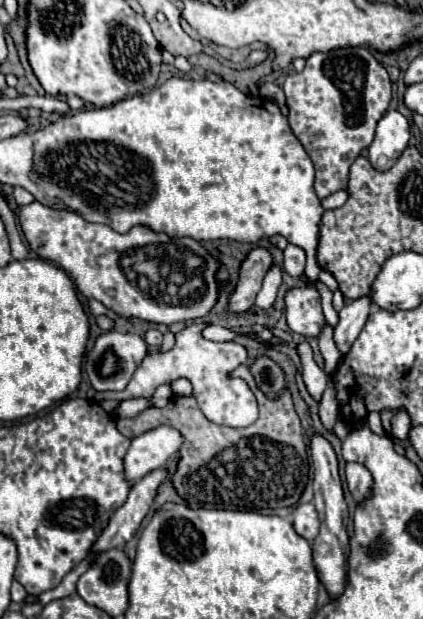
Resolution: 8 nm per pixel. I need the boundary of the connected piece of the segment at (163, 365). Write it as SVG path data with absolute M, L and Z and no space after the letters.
M202 323L202 325L190 325L184 331L176 333L176 345L170 351L164 351L164 353L162 351L152 351L152 353L148 353L124 391L120 391L120 393L114 393L114 391L96 393L94 399L96 401L100 401L100 399L118 399L118 401L122 401L122 399L130 399L130 397L148 397L150 399L154 395L154 389L158 385L170 383L170 381L174 381L178 377L186 377L192 383L192 387L194 387L194 397L196 397L202 413L206 415L206 419L210 419L212 423L218 423L218 425L228 425L228 427L246 427L246 425L252 425L256 421L256 417L258 417L258 405L256 405L254 393L248 389L248 385L242 379L230 379L228 377L228 373L232 369L236 369L238 365L246 363L246 359L248 359L246 349L242 345L238 345L238 343L208 343L208 339L202 337L204 325L206 323Z

